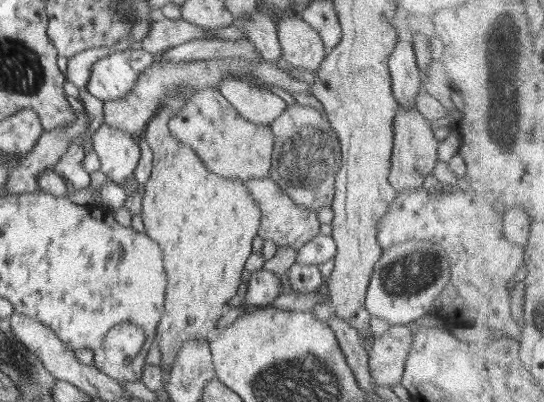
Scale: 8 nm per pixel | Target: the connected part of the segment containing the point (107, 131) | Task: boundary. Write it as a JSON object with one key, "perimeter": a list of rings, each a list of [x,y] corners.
{"perimeter":[[[103,123],[91,138],[100,160],[100,171],[110,182],[122,184],[134,178],[141,157],[139,139],[119,128]]]}

